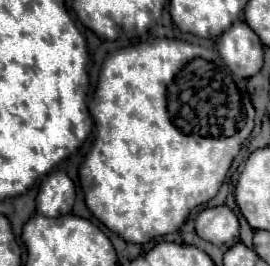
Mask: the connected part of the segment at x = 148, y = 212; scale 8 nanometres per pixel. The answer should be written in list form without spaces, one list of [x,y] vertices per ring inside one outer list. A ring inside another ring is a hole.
[[[162,37],[162,39],[122,47],[118,51],[106,55],[102,71],[100,71],[96,95],[94,95],[94,101],[90,103],[90,113],[94,115],[94,121],[96,121],[96,141],[94,141],[94,147],[90,149],[86,161],[80,167],[80,185],[82,185],[84,199],[86,199],[86,205],[92,211],[92,215],[98,221],[102,221],[110,231],[118,233],[124,241],[130,241],[130,243],[148,243],[148,241],[152,241],[152,237],[174,233],[186,221],[186,217],[190,215],[190,211],[194,207],[204,205],[218,193],[218,189],[232,165],[232,159],[236,157],[236,153],[240,151],[242,143],[248,139],[248,135],[254,127],[252,101],[248,99],[248,95],[246,95],[246,99],[242,95],[244,95],[242,89],[238,87],[234,75],[228,71],[222,57],[214,49],[204,49],[204,47],[188,43],[188,41]]]

